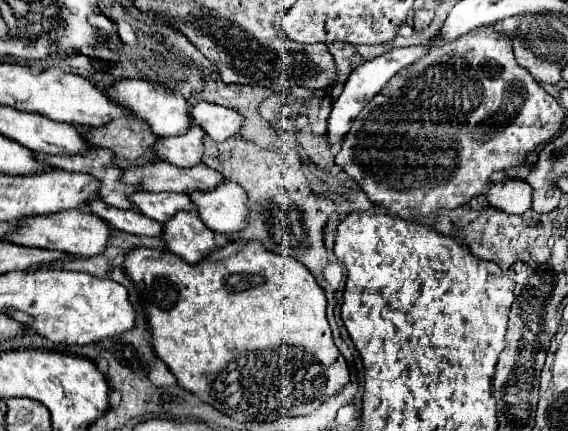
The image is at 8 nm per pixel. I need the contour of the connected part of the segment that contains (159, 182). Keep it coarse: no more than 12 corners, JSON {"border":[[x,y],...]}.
{"border":[[204,163],[128,167],[144,191],[214,191],[226,177]]}

